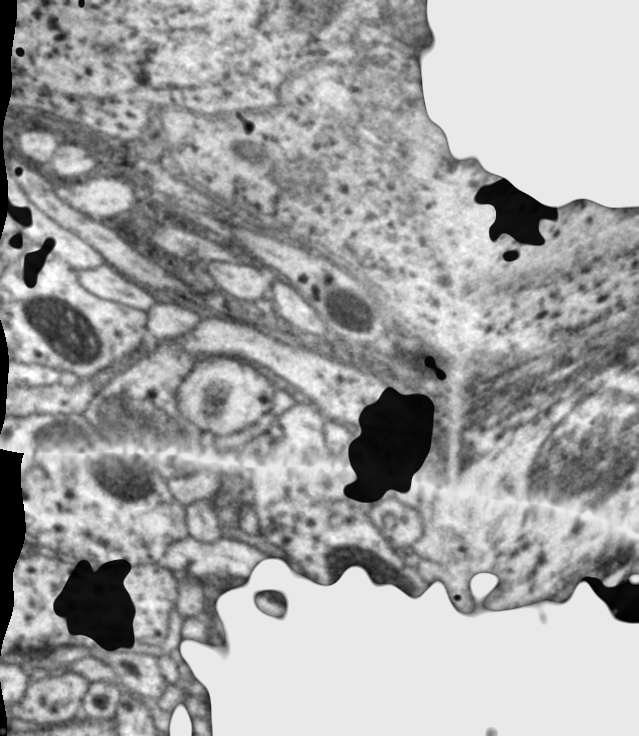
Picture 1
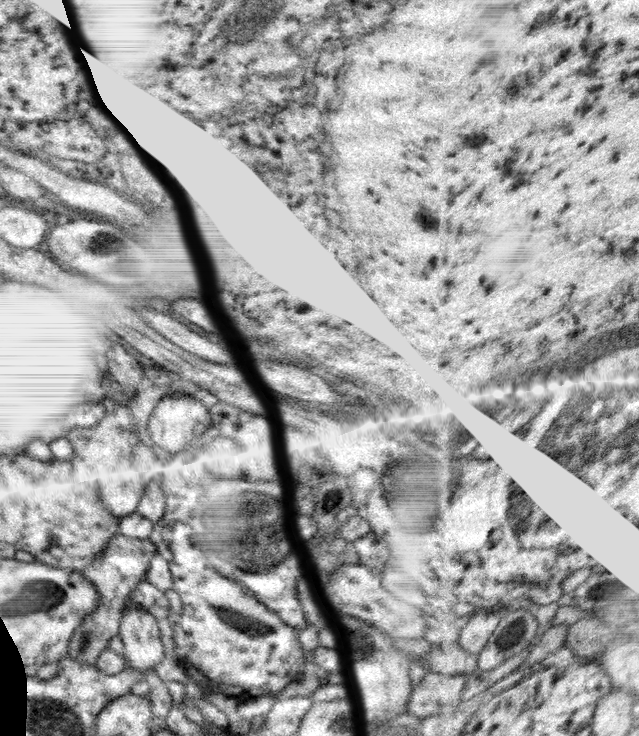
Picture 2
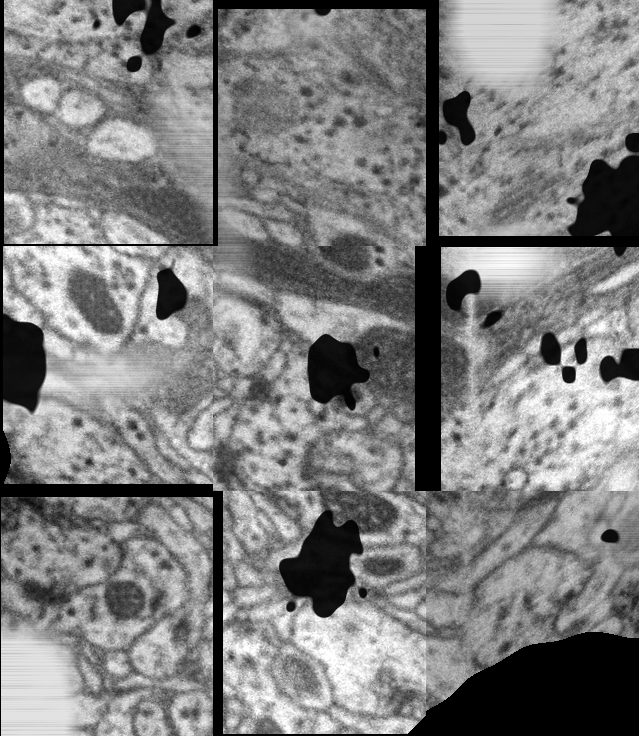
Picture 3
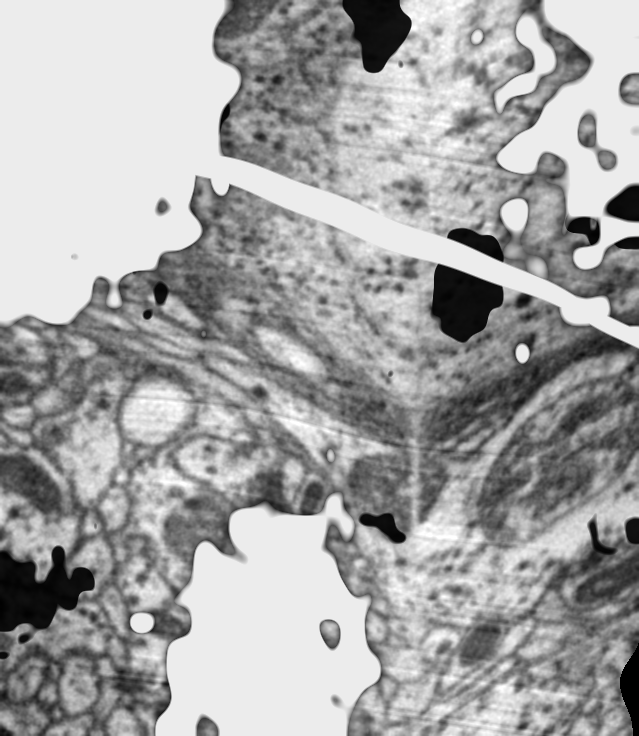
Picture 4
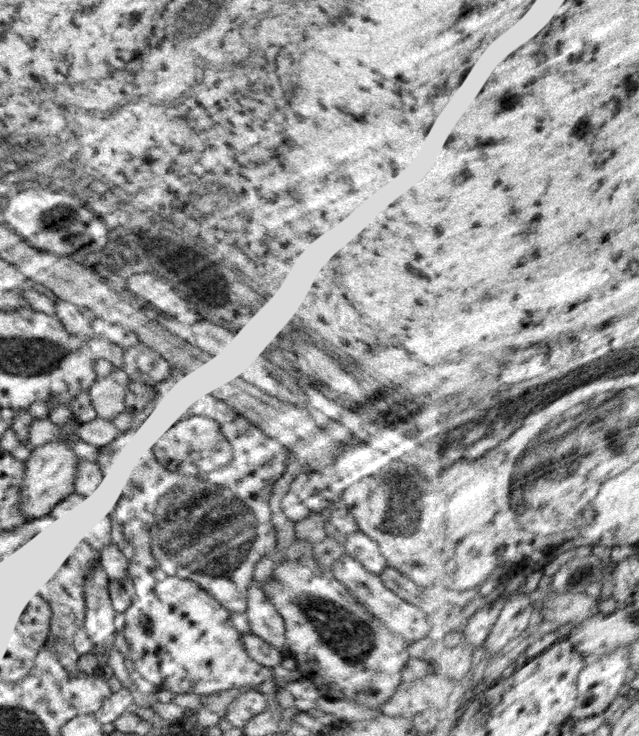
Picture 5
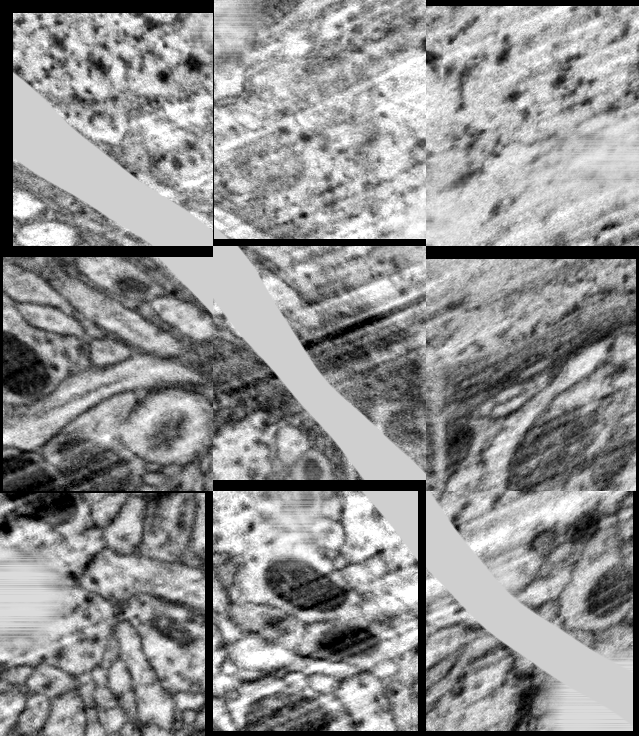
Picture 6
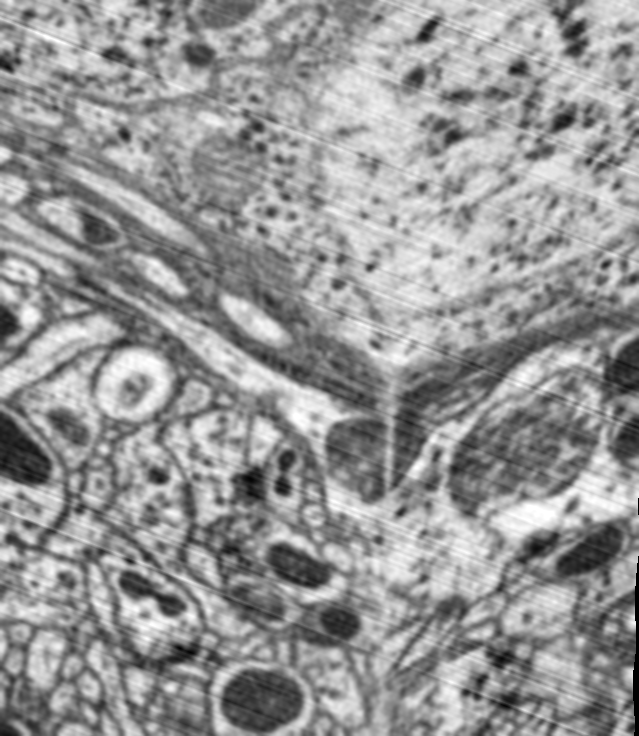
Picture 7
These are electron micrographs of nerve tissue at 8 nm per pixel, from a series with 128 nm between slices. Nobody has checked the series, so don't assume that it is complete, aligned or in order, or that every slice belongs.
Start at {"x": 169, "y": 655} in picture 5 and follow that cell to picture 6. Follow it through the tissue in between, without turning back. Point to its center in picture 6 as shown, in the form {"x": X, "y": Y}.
{"x": 182, "y": 648}

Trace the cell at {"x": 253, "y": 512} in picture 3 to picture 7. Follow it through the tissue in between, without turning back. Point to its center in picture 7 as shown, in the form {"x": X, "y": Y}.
{"x": 99, "y": 490}

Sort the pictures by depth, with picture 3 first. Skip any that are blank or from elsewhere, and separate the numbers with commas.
3, 1, 6, 7, 4, 2, 5

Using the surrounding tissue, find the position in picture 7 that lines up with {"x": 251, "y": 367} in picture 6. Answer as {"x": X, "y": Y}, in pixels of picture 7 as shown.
{"x": 233, "y": 348}

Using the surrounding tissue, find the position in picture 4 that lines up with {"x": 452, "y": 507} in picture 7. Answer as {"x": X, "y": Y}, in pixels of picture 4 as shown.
{"x": 481, "y": 537}

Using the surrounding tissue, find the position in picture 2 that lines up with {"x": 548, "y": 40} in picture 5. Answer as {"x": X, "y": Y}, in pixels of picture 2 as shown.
{"x": 558, "y": 29}

